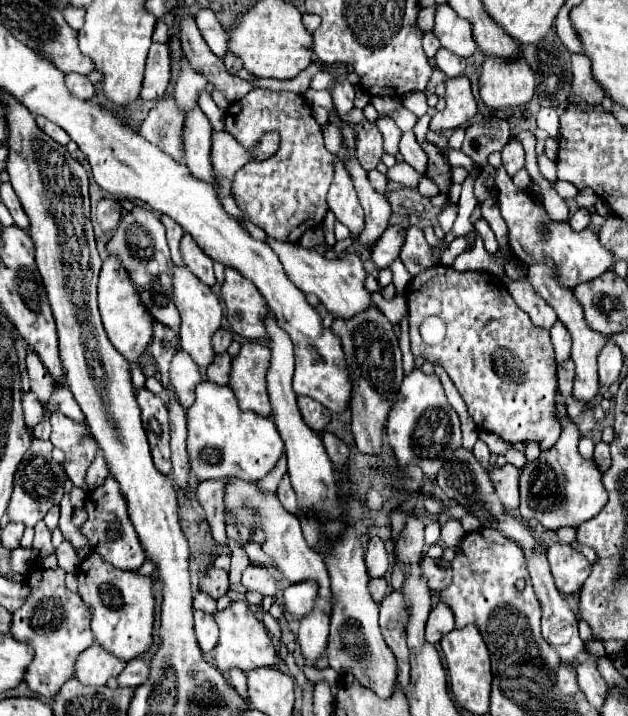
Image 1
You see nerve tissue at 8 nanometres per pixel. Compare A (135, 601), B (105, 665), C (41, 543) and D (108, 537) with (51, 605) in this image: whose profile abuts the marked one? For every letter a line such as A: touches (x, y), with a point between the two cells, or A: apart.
A: touches (90, 614)
B: touches (76, 658)
C: touches (45, 555)
D: apart

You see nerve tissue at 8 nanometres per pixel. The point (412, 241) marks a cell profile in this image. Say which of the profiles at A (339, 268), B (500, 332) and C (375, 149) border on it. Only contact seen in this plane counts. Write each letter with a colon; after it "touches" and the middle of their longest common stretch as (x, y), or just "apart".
A: apart
B: touches (424, 270)
C: apart

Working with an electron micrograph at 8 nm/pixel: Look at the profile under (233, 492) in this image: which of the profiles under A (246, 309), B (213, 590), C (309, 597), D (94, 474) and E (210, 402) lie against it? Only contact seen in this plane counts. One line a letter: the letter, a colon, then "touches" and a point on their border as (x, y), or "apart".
A: apart
B: apart
C: touches (309, 579)
D: apart
E: touches (242, 478)

